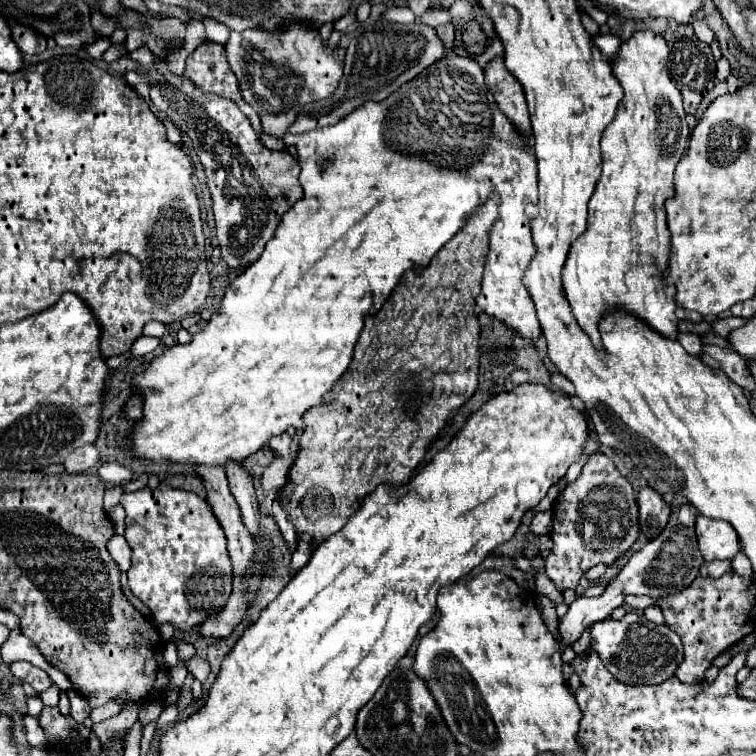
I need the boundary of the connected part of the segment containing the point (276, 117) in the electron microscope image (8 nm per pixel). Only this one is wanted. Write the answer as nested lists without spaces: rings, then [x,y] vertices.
[[[292,27],[284,35],[268,35],[260,31],[232,33],[226,43],[228,63],[234,69],[242,97],[258,111],[262,129],[272,137],[284,137],[302,105],[330,97],[342,79],[344,59],[324,45],[318,31]]]

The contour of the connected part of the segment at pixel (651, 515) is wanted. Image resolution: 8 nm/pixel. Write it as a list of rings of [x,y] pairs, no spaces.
[[[642,487],[638,493],[638,511],[640,511],[640,533],[646,539],[658,537],[662,529],[668,523],[670,505],[662,501],[658,493],[654,493],[650,487]]]

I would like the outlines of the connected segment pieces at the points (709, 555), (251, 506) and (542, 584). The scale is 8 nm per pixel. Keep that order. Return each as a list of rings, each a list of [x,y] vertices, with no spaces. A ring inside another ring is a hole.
[[[698,515],[696,537],[704,561],[734,559],[734,555],[740,551],[740,543],[738,543],[738,535],[734,533],[734,527],[722,519],[708,519]]]
[[[234,461],[226,465],[226,475],[230,481],[232,495],[236,497],[240,511],[242,511],[242,523],[246,525],[250,535],[254,539],[258,539],[256,533],[260,529],[260,515],[258,515],[258,503],[256,503],[256,495],[254,495],[252,477]]]
[[[536,569],[536,571],[532,571],[532,573],[534,573],[534,581],[536,581],[538,593],[546,595],[554,605],[560,605],[560,603],[562,603],[562,593],[560,593],[560,591],[554,587],[554,583],[544,575],[544,571]]]

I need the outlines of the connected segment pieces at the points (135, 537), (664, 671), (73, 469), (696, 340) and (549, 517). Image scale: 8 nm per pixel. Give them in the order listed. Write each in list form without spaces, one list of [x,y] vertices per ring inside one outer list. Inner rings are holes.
[[[138,489],[124,493],[124,537],[132,549],[128,585],[152,611],[154,621],[190,631],[210,613],[218,613],[232,593],[232,565],[226,553],[226,537],[208,501],[182,489]]]
[[[626,613],[620,621],[606,619],[592,625],[592,647],[606,669],[628,685],[654,685],[674,677],[682,663],[682,641],[666,625],[654,625],[642,613]]]
[[[84,445],[78,447],[76,451],[68,453],[66,461],[62,463],[66,467],[68,473],[80,473],[80,471],[88,471],[90,467],[94,467],[98,461],[98,451],[94,445]]]
[[[680,333],[680,335],[678,335],[678,341],[680,341],[680,345],[686,349],[688,355],[694,355],[694,357],[700,357],[700,355],[702,355],[702,347],[704,347],[704,343],[702,343],[700,335]]]
[[[552,511],[536,513],[534,519],[532,519],[532,523],[530,523],[530,531],[536,533],[536,535],[548,535],[552,523],[554,523],[554,513]]]

